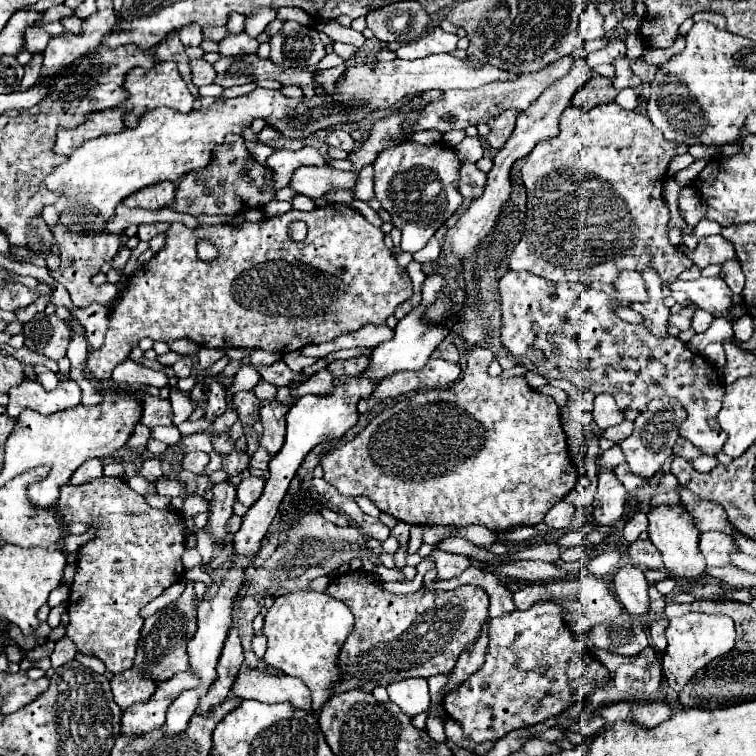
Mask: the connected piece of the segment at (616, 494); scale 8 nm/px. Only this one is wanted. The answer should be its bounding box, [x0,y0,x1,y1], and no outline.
[594,468,626,526]

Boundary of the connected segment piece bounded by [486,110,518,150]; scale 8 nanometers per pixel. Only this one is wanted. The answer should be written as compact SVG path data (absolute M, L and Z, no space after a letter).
M506 110L506 112L502 112L498 118L494 118L494 120L488 122L488 126L490 126L492 132L488 134L486 140L490 142L492 148L496 148L496 150L502 150L502 148L504 148L506 140L510 138L510 132L514 132L516 116L518 116L518 112Z

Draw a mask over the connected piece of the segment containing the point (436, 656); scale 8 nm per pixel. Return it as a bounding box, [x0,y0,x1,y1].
[326,570,488,694]

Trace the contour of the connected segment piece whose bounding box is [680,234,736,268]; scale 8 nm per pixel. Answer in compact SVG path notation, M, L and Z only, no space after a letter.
M720 234L718 236L706 236L698 242L696 250L688 250L686 244L680 244L680 250L694 260L698 268L706 268L710 264L724 264L730 258L736 258L736 252L730 242L726 242Z

